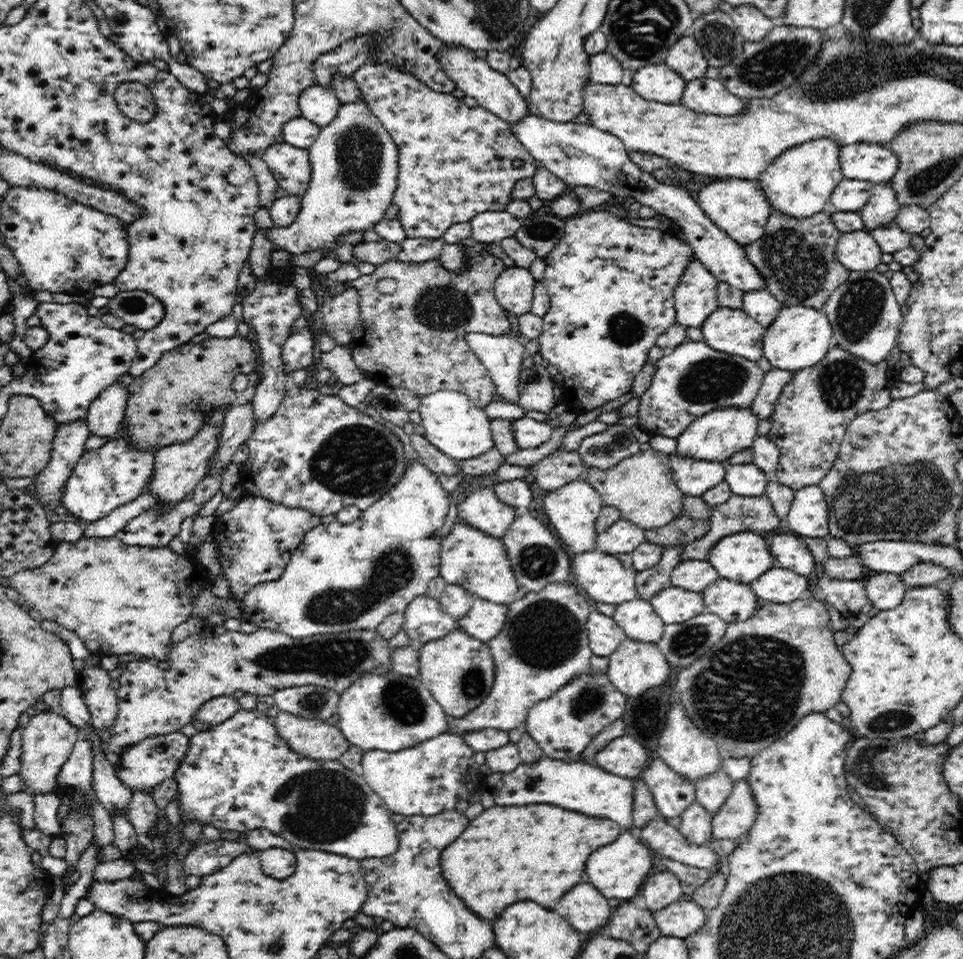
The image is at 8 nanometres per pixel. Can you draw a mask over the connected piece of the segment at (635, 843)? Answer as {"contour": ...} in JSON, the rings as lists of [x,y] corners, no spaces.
{"contour":[[[634,825],[623,829],[616,842],[612,842],[604,848],[598,848],[596,852],[592,852],[592,856],[586,862],[588,882],[592,886],[596,886],[607,899],[618,898],[628,902],[631,898],[640,894],[640,886],[648,878],[647,873],[653,866],[653,852],[650,853],[650,849],[634,837],[633,829]]]}

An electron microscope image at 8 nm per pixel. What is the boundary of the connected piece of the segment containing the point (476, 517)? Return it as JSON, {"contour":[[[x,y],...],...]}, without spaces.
{"contour":[[[483,486],[473,491],[457,509],[459,520],[500,538],[522,512],[500,500],[493,487]]]}

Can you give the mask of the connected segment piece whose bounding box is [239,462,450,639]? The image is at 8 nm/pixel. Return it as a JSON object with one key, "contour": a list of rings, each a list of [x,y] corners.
{"contour":[[[408,463],[407,471],[403,474],[400,482],[397,482],[396,486],[382,499],[377,500],[371,507],[363,511],[356,522],[345,525],[338,521],[328,525],[320,524],[304,535],[297,551],[290,557],[284,574],[278,580],[256,585],[247,595],[244,595],[244,598],[239,602],[242,608],[241,618],[244,621],[256,622],[259,628],[281,632],[295,639],[303,639],[314,635],[335,635],[348,631],[374,631],[388,615],[395,612],[403,613],[412,600],[426,595],[428,582],[439,576],[442,542],[440,529],[444,526],[448,506],[450,506],[450,494],[442,487],[438,477],[423,463]]]}

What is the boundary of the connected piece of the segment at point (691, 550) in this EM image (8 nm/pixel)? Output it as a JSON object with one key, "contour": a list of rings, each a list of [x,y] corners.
{"contour":[[[764,493],[762,496],[749,497],[732,494],[724,504],[718,504],[718,506],[713,508],[710,521],[710,530],[708,530],[704,536],[694,540],[694,542],[688,543],[682,549],[681,558],[683,558],[683,560],[688,560],[690,558],[694,560],[707,560],[710,549],[721,538],[742,531],[768,532],[770,530],[776,530],[776,528],[780,526],[781,520],[780,517],[776,515],[776,511],[768,495]]]}

